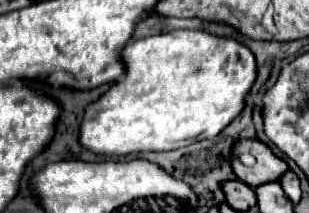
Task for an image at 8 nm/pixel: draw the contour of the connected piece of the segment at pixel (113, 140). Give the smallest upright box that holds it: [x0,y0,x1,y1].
[81,30,257,156]

